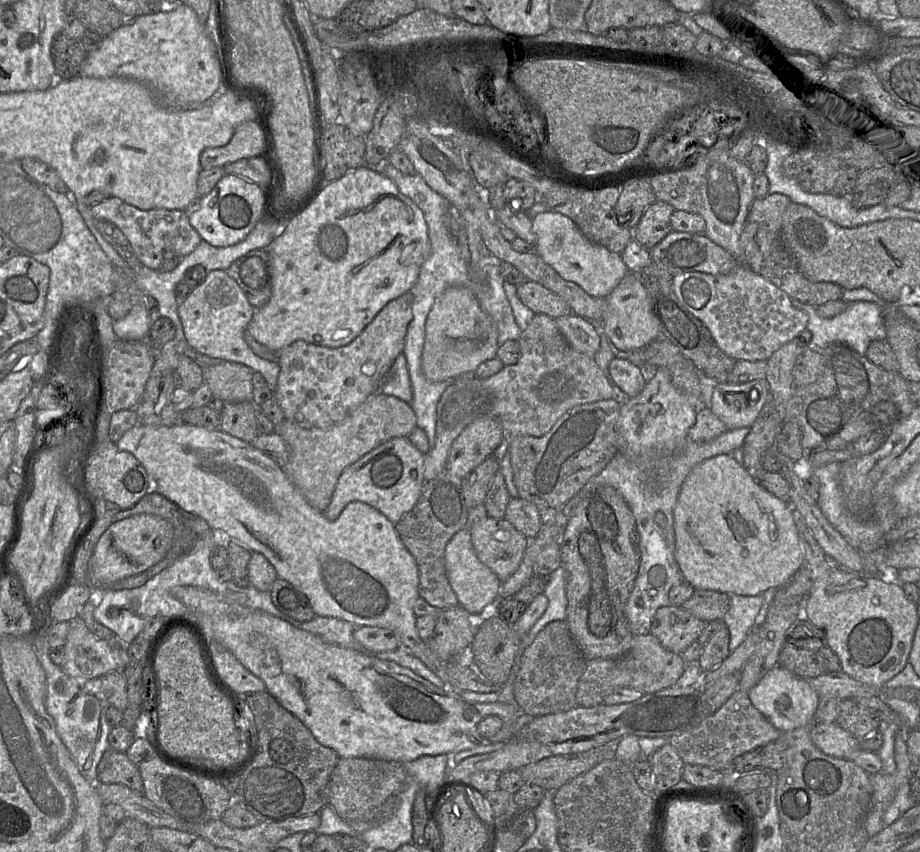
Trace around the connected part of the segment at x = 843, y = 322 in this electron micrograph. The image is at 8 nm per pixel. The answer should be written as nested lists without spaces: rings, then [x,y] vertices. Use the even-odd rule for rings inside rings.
[[[791,298],[794,307],[808,315],[806,329],[812,334],[811,346],[822,350],[835,341],[848,343],[855,351],[865,355],[869,344],[875,340],[886,340],[886,329],[882,318],[882,306],[872,301],[848,303],[846,309],[832,318],[822,318],[817,313],[817,306],[801,303]]]

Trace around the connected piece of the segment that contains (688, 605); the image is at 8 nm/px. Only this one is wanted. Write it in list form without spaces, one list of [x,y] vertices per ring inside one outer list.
[[[696,590],[681,607],[697,618],[710,622],[722,620],[730,607],[729,595],[713,590]]]

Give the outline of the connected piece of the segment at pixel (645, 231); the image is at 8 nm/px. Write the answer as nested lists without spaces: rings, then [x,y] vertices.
[[[657,200],[651,204],[632,230],[632,237],[647,250],[653,248],[672,231],[671,215],[675,209]]]

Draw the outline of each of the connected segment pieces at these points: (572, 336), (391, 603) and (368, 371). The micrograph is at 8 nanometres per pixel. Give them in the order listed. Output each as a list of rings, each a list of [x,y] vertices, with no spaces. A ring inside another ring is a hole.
[[[571,313],[555,321],[574,350],[594,358],[600,347],[600,336],[589,320]]]
[[[138,423],[122,436],[116,443],[116,446],[120,451],[126,451],[134,455],[142,464],[149,476],[152,492],[163,495],[183,510],[203,518],[209,524],[212,531],[218,532],[223,536],[223,539],[234,540],[251,552],[261,553],[275,568],[278,578],[291,583],[307,596],[311,607],[317,616],[332,617],[348,621],[354,624],[356,628],[372,626],[393,631],[400,640],[402,650],[420,659],[443,682],[448,682],[445,662],[439,660],[435,656],[428,647],[427,642],[420,638],[416,628],[417,617],[414,614],[413,607],[417,598],[420,597],[418,593],[419,571],[416,561],[400,540],[395,524],[390,522],[381,512],[366,503],[354,501],[350,502],[343,509],[340,516],[335,521],[327,520],[322,512],[319,512],[309,505],[299,489],[292,483],[284,470],[278,466],[273,459],[250,443],[220,430],[208,430],[203,427],[192,426],[185,423],[178,423],[171,427],[147,426]]]
[[[410,292],[389,302],[373,321],[351,343],[339,348],[328,348],[302,340],[293,342],[277,353],[280,367],[273,398],[277,400],[285,419],[307,429],[331,428],[346,419],[370,396],[380,392],[387,373],[402,353],[407,329],[413,319],[413,296]]]

